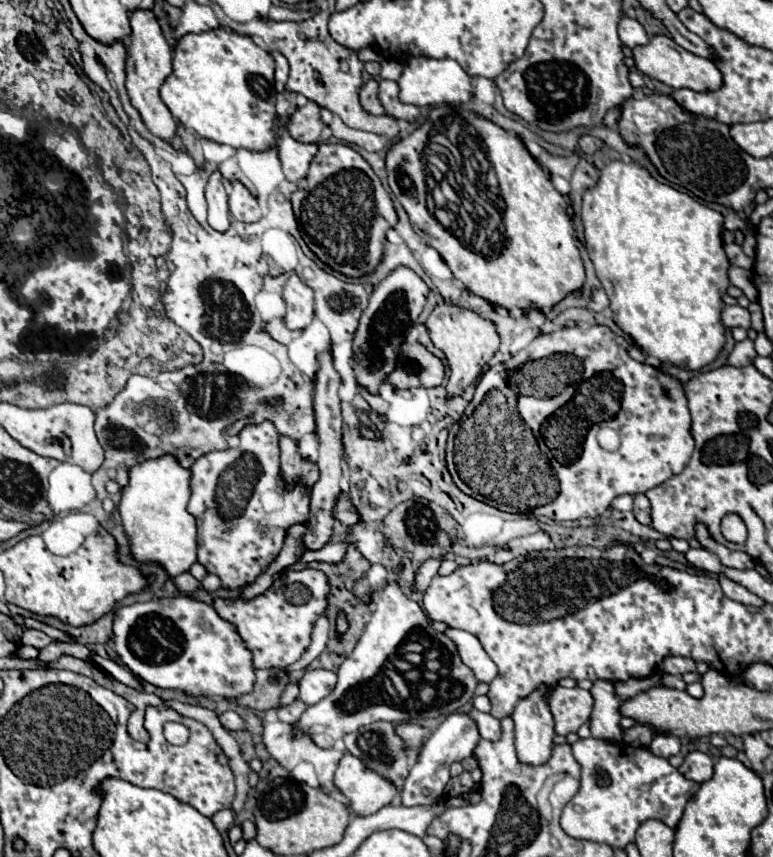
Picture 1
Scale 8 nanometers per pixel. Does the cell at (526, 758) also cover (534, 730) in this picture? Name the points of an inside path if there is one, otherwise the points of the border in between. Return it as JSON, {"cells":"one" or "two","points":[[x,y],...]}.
{"cells":"one","points":[[533,744]]}

